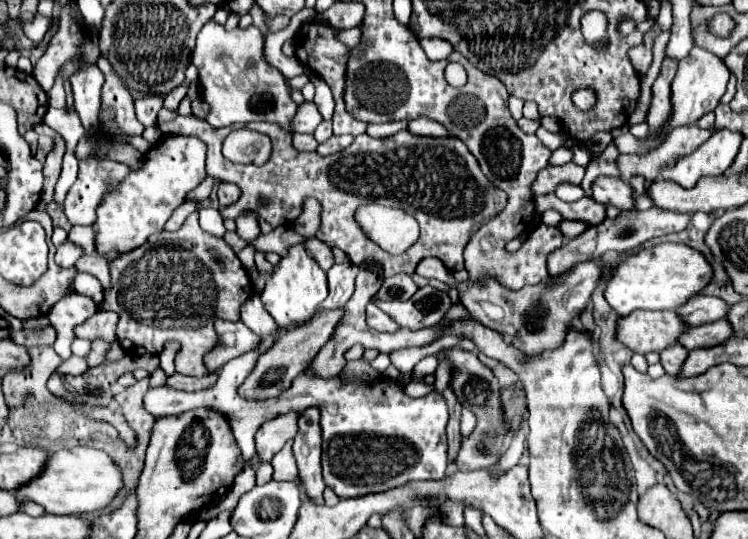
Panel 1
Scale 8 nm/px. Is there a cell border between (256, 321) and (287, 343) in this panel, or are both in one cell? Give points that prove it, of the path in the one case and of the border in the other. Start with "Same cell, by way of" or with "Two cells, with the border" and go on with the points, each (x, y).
Two cells, with the border (281, 333), (279, 339), (263, 355), (259, 355), (253, 371), (249, 373), (245, 380)

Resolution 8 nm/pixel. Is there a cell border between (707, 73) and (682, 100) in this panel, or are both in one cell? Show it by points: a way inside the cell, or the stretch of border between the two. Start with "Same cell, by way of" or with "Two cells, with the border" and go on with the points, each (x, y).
Same cell, by way of (689, 89)

